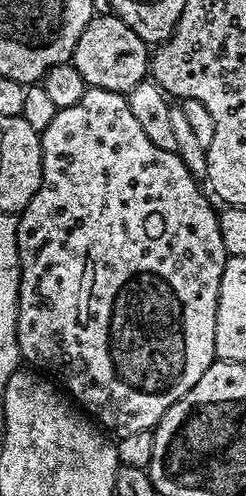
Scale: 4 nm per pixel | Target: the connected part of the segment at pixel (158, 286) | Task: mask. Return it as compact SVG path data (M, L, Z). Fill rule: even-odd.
M97 87L85 89L74 105L59 108L54 121L50 121L50 125L40 132L40 148L42 185L38 185L38 193L34 193L30 205L19 212L16 221L20 262L16 336L20 358L25 364L51 376L101 428L107 429L113 436L152 431L166 409L170 409L174 401L186 397L186 393L198 385L202 373L217 362L214 329L218 293L224 267L230 258L222 241L217 208L208 204L209 196L200 192L201 184L192 176L190 169L186 169L180 156L175 151L158 149L158 145L142 133L134 113L130 113L127 98L121 92Z

